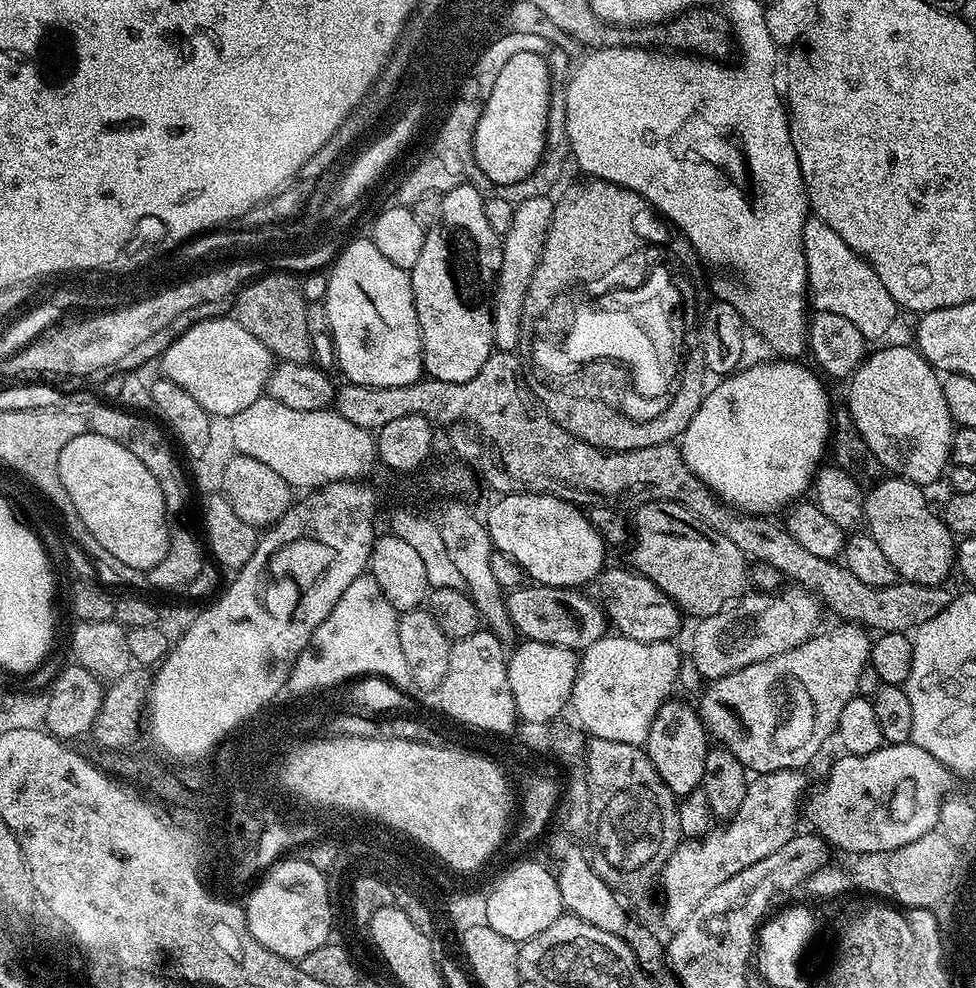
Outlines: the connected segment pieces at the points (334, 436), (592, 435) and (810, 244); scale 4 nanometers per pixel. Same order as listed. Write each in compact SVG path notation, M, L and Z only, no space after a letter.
M261 398L254 401L246 410L231 417L232 444L235 451L242 456L258 458L258 462L266 462L274 474L278 474L293 489L315 490L333 484L339 480L360 480L377 463L376 438L369 429L354 426L354 422L346 422L335 410L290 410L290 406L282 406L282 402Z
M698 348L685 357L679 375L680 384L671 395L672 400L668 406L658 415L649 420L631 420L631 415L622 418L612 418L611 412L598 409L596 404L584 401L568 399L567 396L552 397L545 395L542 405L545 412L558 422L558 426L565 428L570 434L590 442L595 448L603 448L605 452L625 452L626 450L645 449L649 446L658 446L677 441L685 432L690 419L698 412L704 395L708 389L708 371L704 357Z
M815 216L803 226L803 253L806 254L809 297L817 311L827 310L854 323L864 338L875 342L893 326L898 305L890 297L877 272L850 250L836 231Z

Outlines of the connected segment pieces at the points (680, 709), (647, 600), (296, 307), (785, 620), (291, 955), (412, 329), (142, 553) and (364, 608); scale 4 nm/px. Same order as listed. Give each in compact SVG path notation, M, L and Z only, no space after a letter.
M669 699L658 710L650 726L646 751L662 782L666 782L666 786L676 797L683 798L703 785L703 771L706 770L710 737L707 728L700 721L699 711L693 705L691 708L690 705L676 699Z
M605 567L587 585L586 591L604 609L609 625L619 635L629 636L638 642L662 642L672 640L680 628L682 613L665 592L658 590L650 578L640 575L631 567Z
M272 271L245 283L235 297L234 318L262 346L269 348L277 361L285 364L306 364L312 357L312 336L308 333L309 301L304 299L300 280L286 271Z
M784 586L779 590L756 590L745 594L739 600L728 605L718 614L703 617L692 636L692 660L696 668L711 682L726 674L734 674L746 666L754 666L758 662L766 662L778 654L786 654L794 650L794 646L802 646L809 638L817 635L820 624L822 604L809 589L799 586Z
M276 863L263 873L256 886L252 892L252 904L243 905L244 916L251 922L253 936L262 937L262 943L274 954L300 962L318 947L329 943L334 900L325 900L324 882L311 867Z
M370 238L349 239L339 250L327 273L328 293L322 307L328 311L328 328L336 347L336 360L344 371L343 379L362 386L410 386L421 379L424 357L420 351L420 327L412 293L412 277L405 269L394 266Z
M97 432L78 434L78 438L70 438L70 442L62 446L56 465L62 486L66 486L66 494L70 494L73 510L78 518L82 518L84 528L90 530L93 541L102 546L102 550L110 550L118 562L126 562L126 566L134 566L134 570L145 574L166 558L170 517L164 505L164 495L154 474L150 474L150 470L146 470L142 461L130 454L122 442L114 442L114 438L102 438L102 434Z
M365 574L354 578L297 656L288 673L287 691L304 698L307 692L320 692L363 676L384 677L399 686L411 685L410 666L406 666L402 645L398 642L399 621L396 608L386 602L386 594L382 594L382 586L378 586L373 576Z

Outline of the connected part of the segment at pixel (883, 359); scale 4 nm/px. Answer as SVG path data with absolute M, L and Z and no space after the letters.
M892 344L889 348L869 351L859 370L850 377L846 411L852 415L858 434L866 438L866 446L878 458L885 473L901 476L912 484L929 486L945 475L950 461L950 438L954 431L952 415L946 406L946 394L942 394L942 380L935 368L915 347Z

